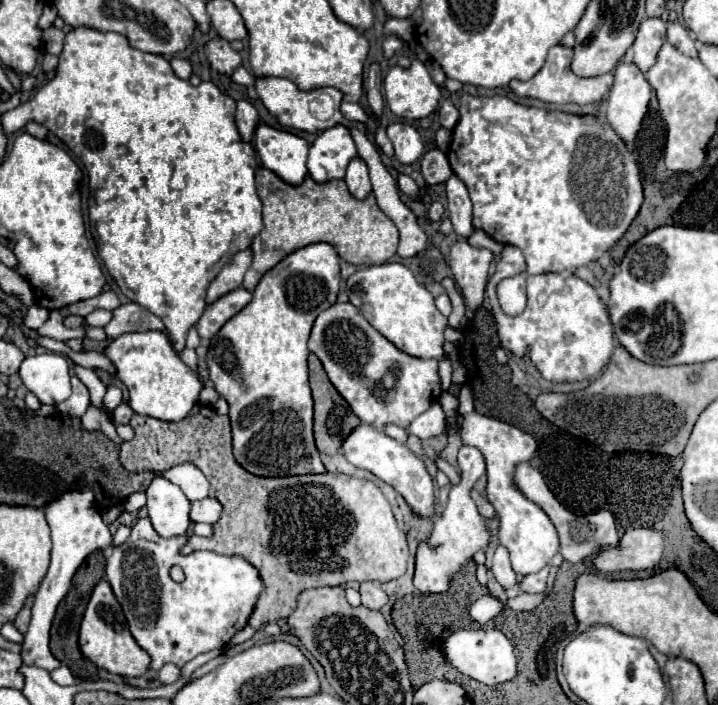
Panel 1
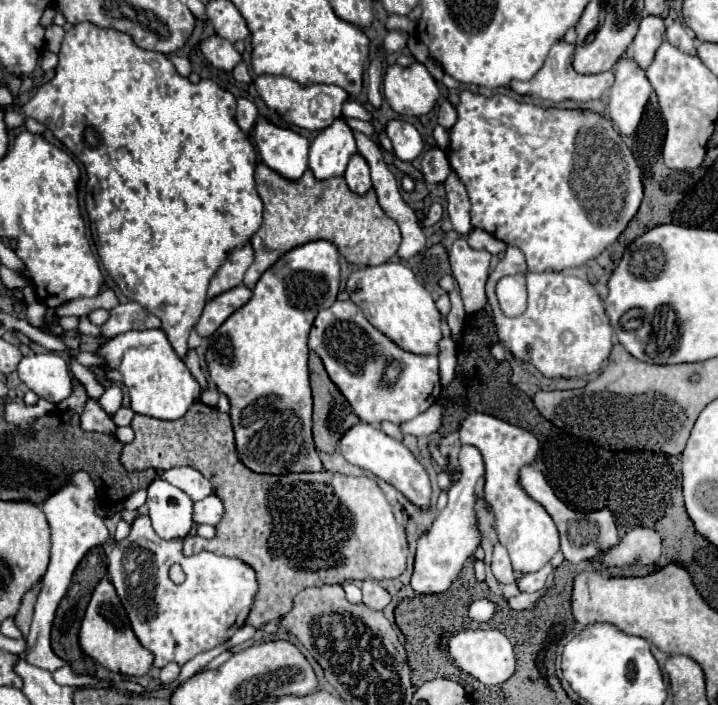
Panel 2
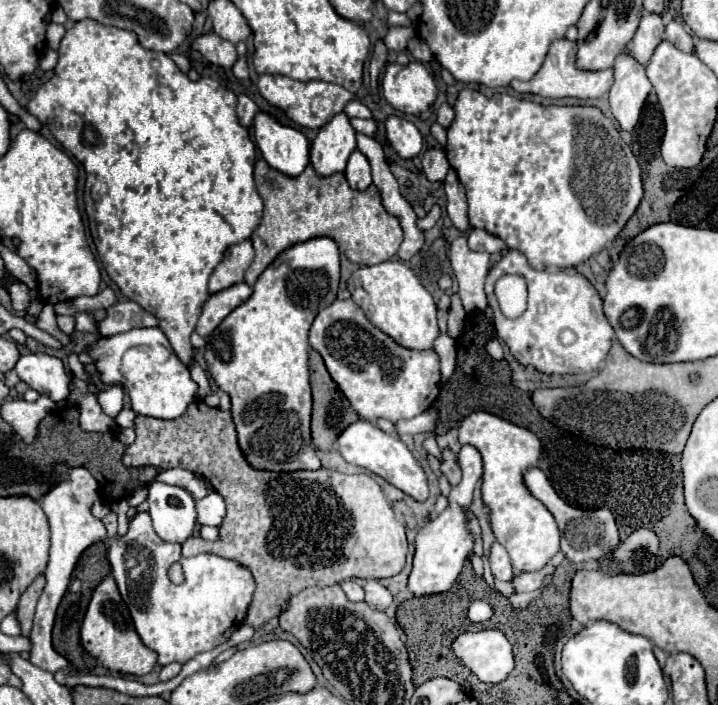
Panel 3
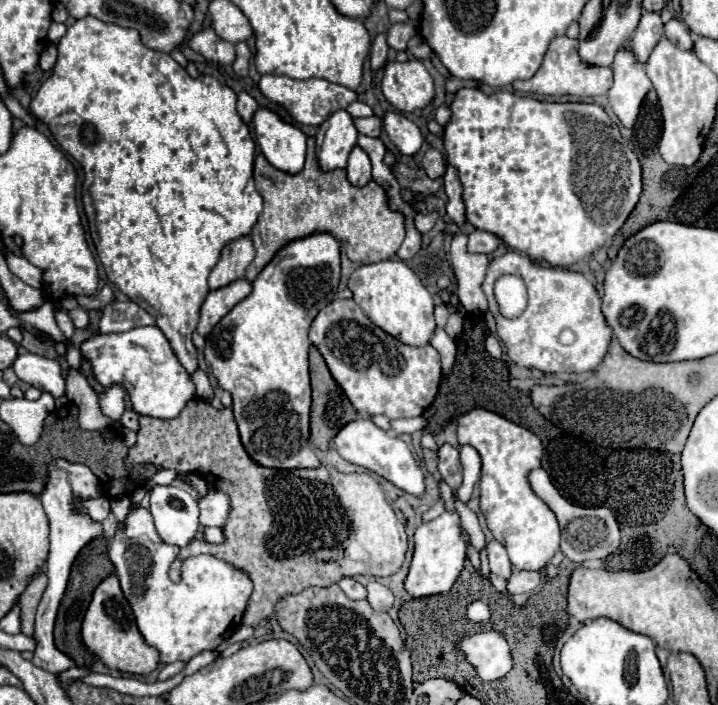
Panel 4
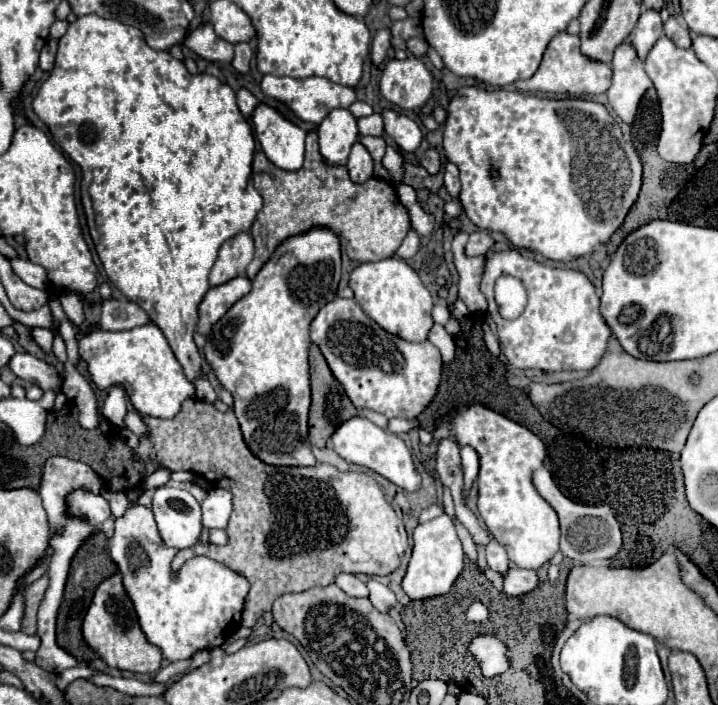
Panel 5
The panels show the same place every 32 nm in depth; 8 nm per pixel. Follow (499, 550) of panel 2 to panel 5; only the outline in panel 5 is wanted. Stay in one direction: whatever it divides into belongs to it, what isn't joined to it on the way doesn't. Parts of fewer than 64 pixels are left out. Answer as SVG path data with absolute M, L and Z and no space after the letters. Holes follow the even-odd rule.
M490 540L490 544L486 546L486 558L488 558L488 566L498 572L500 576L506 576L508 568L510 568L510 560L506 556L504 546L500 546L496 540Z

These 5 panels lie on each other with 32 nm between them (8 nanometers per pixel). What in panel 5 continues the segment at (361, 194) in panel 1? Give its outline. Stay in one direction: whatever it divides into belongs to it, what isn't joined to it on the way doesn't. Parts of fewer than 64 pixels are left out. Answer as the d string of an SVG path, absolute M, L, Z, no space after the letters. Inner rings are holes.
M356 142L352 146L352 152L350 152L350 158L348 158L346 166L348 166L348 172L350 172L350 180L354 184L362 184L368 178L372 178L374 164L372 164L372 158L370 158L368 150L360 142Z

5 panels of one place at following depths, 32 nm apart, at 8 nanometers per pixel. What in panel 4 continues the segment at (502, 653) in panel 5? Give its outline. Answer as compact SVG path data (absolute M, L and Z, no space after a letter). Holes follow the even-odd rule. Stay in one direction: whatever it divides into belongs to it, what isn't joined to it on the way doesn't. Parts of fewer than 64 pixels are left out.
M488 630L488 632L478 632L478 634L468 634L464 638L458 640L458 652L466 658L468 664L474 666L474 670L478 672L478 676L484 682L490 680L502 680L510 670L512 670L512 656L510 656L510 646L504 640L504 636L496 630Z

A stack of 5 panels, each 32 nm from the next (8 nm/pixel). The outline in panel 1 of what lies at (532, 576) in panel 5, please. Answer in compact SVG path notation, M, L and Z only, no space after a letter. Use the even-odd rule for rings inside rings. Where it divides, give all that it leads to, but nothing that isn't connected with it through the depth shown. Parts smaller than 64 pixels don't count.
M548 568L536 572L536 574L530 574L526 576L522 582L520 582L520 588L528 594L538 594L538 592L544 592L546 590L546 576L548 576Z

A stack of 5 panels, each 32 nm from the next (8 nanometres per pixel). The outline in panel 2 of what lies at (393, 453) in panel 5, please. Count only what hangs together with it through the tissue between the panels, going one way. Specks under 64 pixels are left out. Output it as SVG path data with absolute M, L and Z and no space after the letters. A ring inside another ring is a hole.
M356 424L352 432L344 434L344 440L340 440L340 454L354 466L370 470L374 476L382 478L384 482L392 484L398 492L402 492L414 506L428 510L430 508L430 496L432 496L432 486L430 478L424 470L424 466L416 460L416 456L398 440L386 436L380 428L372 424Z

